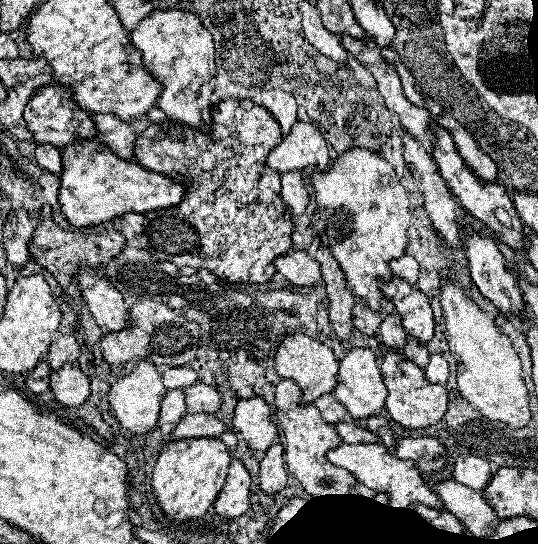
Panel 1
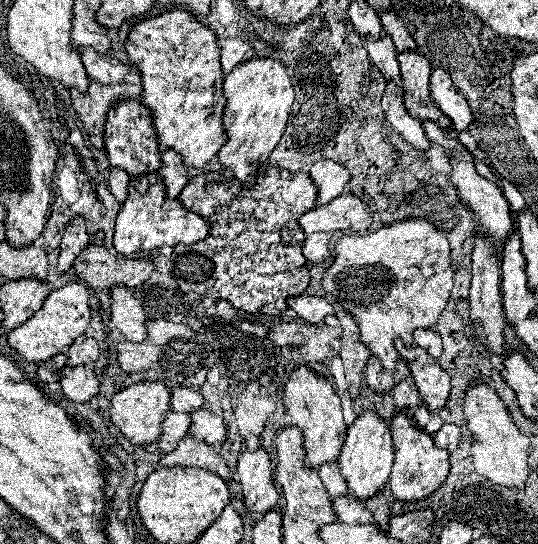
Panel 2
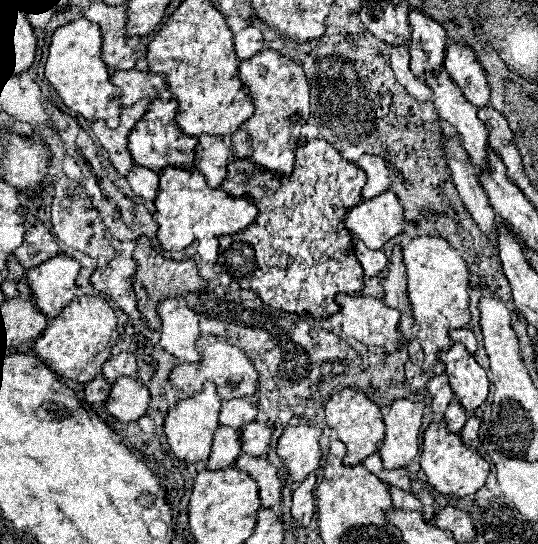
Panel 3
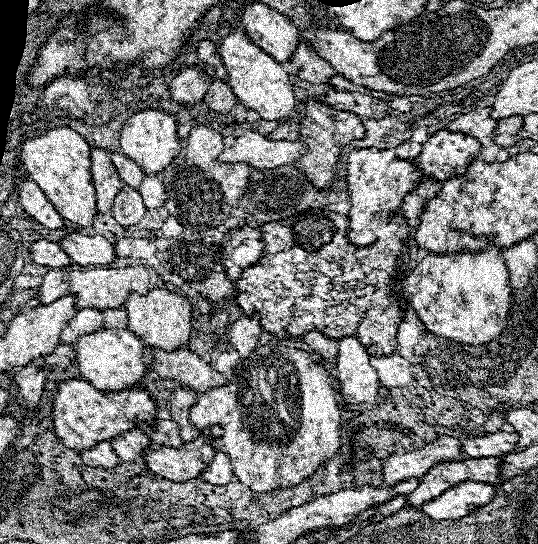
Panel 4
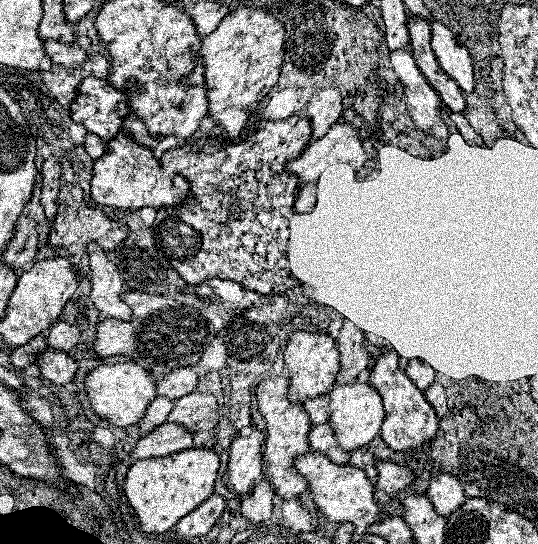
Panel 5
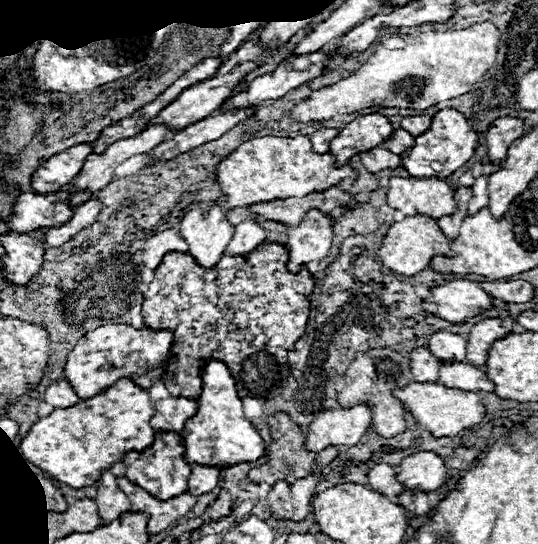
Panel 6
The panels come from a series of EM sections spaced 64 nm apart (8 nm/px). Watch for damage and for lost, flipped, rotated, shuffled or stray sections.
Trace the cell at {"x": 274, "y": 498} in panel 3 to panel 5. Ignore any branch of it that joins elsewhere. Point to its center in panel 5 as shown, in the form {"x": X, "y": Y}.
{"x": 171, "y": 438}

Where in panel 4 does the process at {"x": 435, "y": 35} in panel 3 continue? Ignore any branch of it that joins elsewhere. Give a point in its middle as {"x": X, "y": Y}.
{"x": 485, "y": 470}

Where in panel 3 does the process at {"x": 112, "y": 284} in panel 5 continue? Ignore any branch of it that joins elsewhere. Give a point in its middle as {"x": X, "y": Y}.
{"x": 180, "y": 329}

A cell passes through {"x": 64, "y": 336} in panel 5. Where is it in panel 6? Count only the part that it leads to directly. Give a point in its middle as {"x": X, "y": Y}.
{"x": 383, "y": 478}

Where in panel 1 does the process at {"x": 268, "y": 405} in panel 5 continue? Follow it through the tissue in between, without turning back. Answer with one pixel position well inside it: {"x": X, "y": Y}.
{"x": 309, "y": 437}

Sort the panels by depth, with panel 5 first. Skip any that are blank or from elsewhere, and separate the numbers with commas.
5, 4, 2, 1, 6, 3

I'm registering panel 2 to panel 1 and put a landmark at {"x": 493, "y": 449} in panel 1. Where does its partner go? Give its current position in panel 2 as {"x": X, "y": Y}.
{"x": 484, "y": 518}

